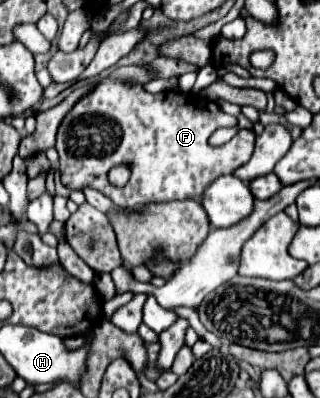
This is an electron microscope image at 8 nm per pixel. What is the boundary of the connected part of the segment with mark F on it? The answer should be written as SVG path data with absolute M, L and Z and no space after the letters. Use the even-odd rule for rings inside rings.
M105 78L105 80L101 80L101 82L95 86L93 94L81 98L81 100L73 106L73 110L65 116L65 120L63 120L61 126L59 126L55 148L57 148L57 152L59 152L61 182L63 182L69 190L95 188L95 190L107 194L107 198L111 198L117 206L123 206L123 208L125 208L125 206L139 208L139 206L145 206L145 204L149 204L149 202L171 202L171 200L187 200L187 198L199 200L199 194L203 194L203 190L205 190L215 178L225 176L225 174L231 174L235 168L243 166L243 164L251 158L251 154L253 154L255 134L253 134L251 130L239 130L229 142L225 142L225 144L221 144L221 146L211 146L211 144L209 144L209 138L211 138L211 134L213 134L215 130L219 130L219 128L233 128L233 126L237 126L237 118L225 114L225 112L219 108L217 102L209 100L209 98L203 96L203 94L195 94L195 92L175 92L175 90L167 90L167 92L159 92L159 94L149 94L149 92L143 90L143 86L127 86L127 84L123 84L121 80L107 80L107 78ZM123 162L131 164L131 172L133 172L133 174L131 174L131 180L129 180L123 188L117 188L117 186L113 186L113 184L107 180L107 170L113 168L113 166L117 166L117 164L123 164Z

